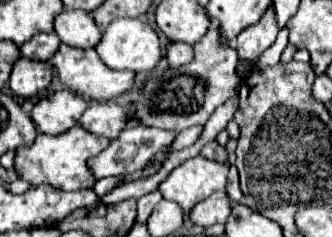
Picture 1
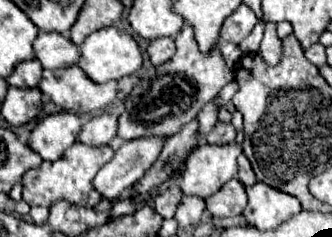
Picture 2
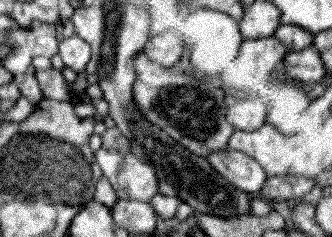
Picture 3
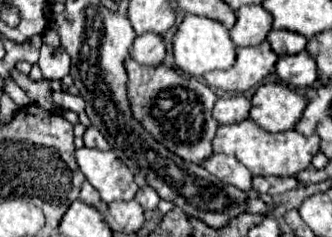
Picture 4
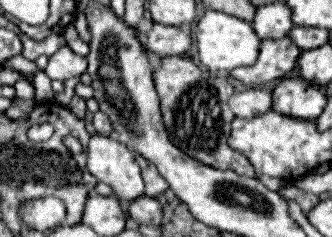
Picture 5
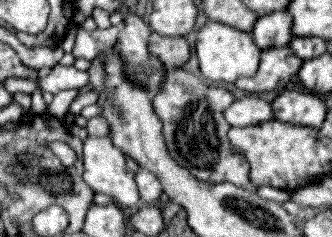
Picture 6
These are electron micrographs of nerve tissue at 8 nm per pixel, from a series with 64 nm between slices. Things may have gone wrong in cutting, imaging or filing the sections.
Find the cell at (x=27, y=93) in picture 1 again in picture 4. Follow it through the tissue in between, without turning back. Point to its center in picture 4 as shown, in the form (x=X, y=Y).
(x=300, y=70)

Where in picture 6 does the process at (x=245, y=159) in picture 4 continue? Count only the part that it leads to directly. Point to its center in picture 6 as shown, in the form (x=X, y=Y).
(x=288, y=158)

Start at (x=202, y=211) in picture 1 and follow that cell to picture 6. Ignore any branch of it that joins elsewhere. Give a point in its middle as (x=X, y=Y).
(x=149, y=221)

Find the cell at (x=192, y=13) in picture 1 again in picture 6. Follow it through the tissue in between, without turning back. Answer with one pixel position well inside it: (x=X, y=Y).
(x=173, y=14)

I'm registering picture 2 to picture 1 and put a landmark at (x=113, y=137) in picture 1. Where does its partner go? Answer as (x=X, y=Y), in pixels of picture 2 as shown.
(x=118, y=148)

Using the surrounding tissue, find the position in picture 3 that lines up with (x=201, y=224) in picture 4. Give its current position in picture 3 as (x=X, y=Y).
(x=216, y=226)

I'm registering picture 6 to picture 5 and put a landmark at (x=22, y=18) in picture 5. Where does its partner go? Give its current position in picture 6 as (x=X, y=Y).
(x=19, y=28)

